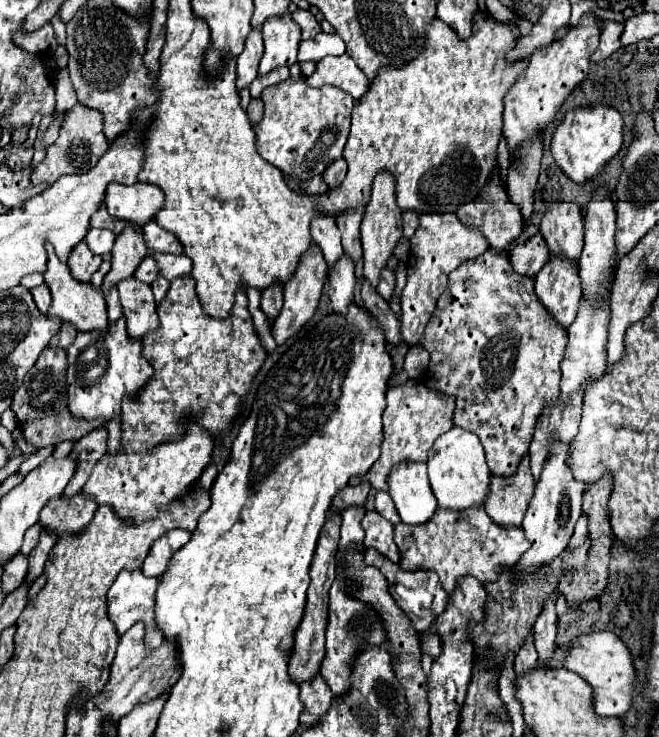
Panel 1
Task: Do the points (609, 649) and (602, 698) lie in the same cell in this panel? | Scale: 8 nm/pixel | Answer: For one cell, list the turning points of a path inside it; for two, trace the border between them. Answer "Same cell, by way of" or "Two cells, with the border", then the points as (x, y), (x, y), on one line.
Same cell, by way of (601, 650)

